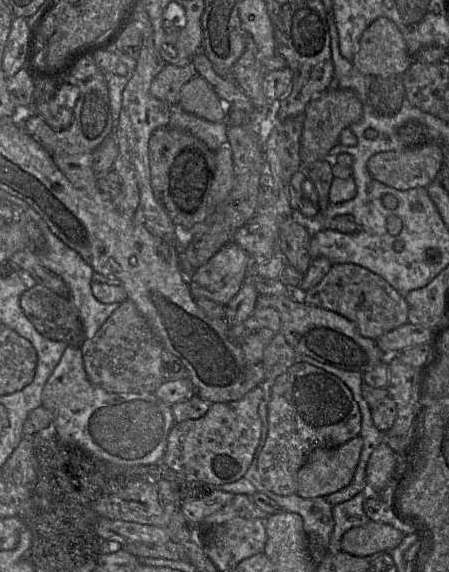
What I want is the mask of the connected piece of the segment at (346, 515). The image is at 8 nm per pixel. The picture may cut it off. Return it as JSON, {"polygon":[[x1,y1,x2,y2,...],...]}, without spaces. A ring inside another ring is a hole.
{"polygon":[[364,489,352,499,333,506,334,528,328,544,328,553,336,554,341,551,341,539,346,531,370,521,364,512,363,503,371,495,373,494,369,489]]}

